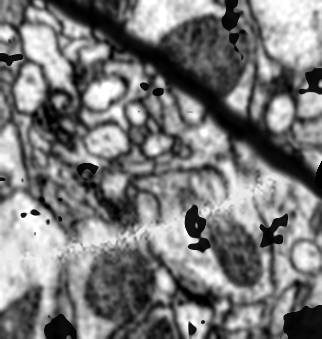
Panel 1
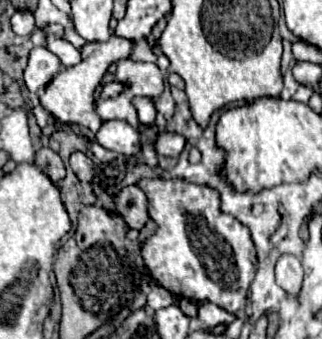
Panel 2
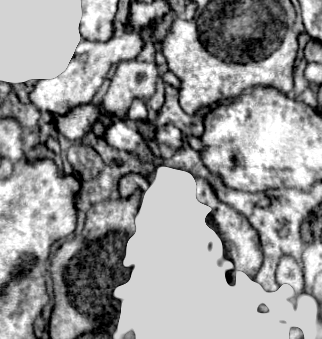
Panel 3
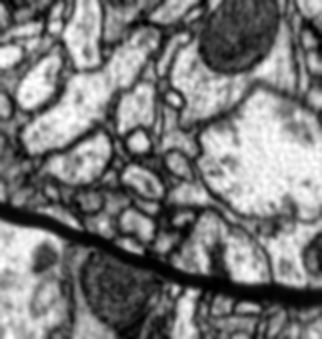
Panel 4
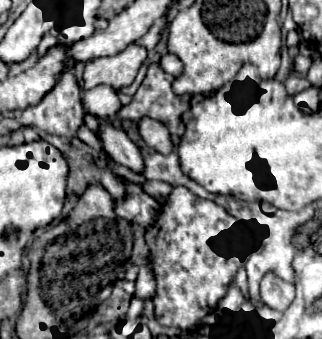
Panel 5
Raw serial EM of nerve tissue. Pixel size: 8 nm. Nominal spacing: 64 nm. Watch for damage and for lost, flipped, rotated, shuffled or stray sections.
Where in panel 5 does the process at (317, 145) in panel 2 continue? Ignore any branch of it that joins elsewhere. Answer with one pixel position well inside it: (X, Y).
(251, 142)

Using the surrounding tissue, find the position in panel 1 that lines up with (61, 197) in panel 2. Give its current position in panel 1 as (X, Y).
(60, 211)

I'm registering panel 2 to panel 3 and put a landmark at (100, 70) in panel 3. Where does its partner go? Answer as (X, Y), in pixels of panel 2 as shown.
(100, 73)

